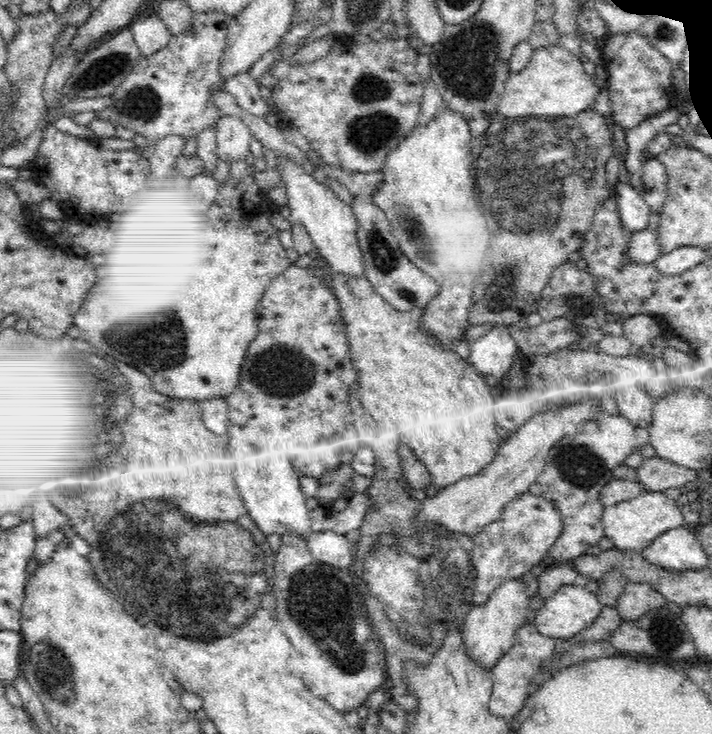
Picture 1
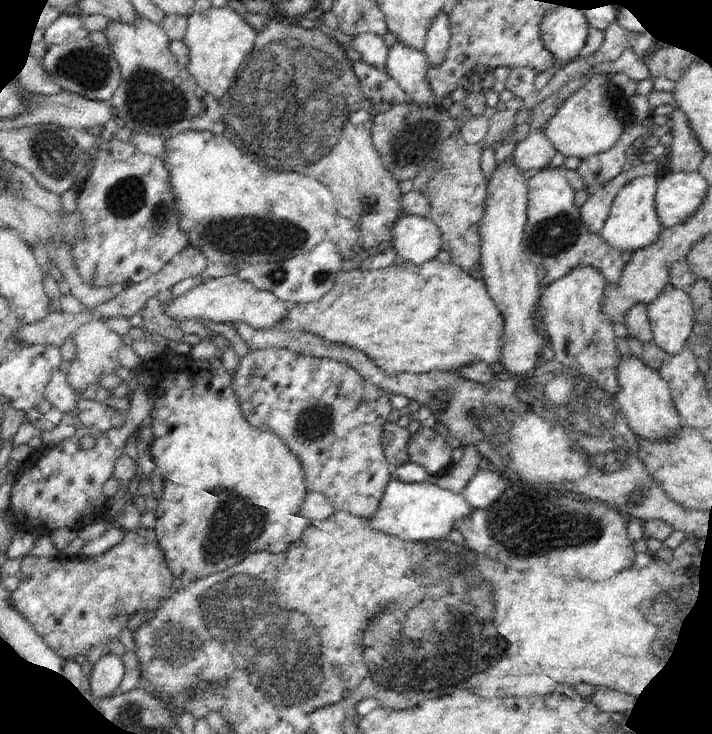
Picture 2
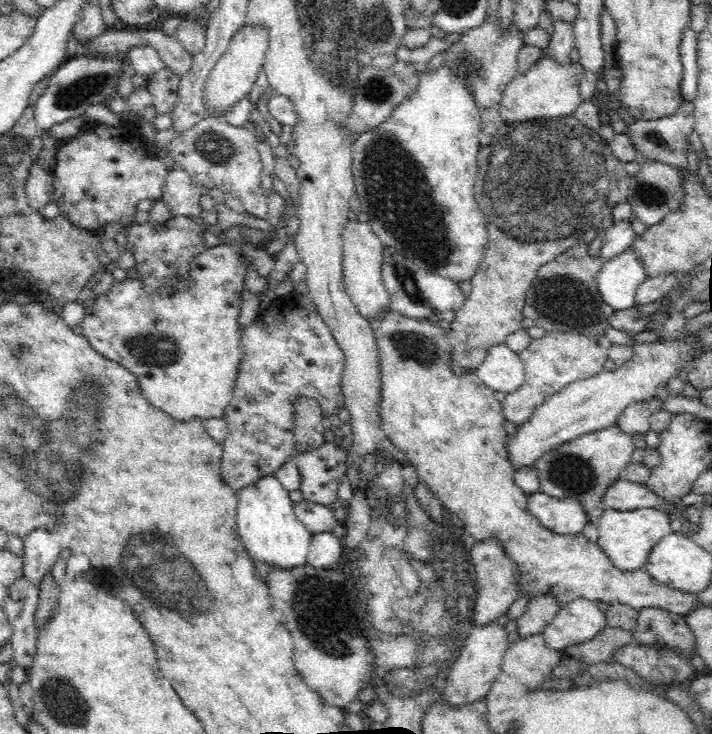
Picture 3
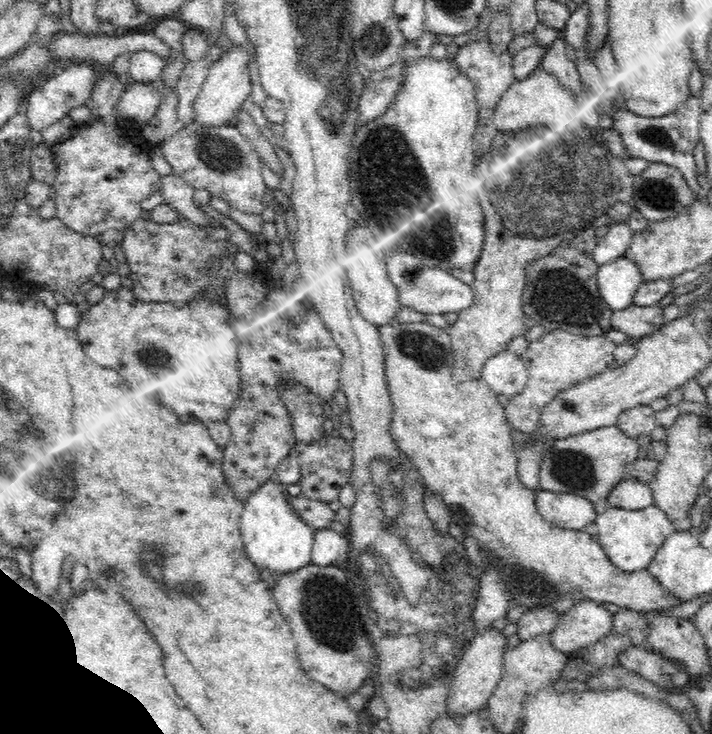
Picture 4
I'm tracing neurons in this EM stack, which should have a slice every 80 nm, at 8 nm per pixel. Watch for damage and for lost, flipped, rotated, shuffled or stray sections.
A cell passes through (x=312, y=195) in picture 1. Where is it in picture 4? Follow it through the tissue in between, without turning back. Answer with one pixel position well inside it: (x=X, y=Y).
(x=377, y=300)

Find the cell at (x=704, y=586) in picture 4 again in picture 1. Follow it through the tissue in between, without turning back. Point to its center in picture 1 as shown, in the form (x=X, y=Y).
(x=678, y=550)

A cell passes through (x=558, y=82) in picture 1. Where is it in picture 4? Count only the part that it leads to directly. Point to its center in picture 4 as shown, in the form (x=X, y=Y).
(x=540, y=100)

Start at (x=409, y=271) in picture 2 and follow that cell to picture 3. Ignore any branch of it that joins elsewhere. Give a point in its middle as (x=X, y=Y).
(x=450, y=425)

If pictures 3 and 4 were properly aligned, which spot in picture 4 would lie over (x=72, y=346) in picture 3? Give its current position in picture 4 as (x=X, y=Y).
(x=69, y=348)

